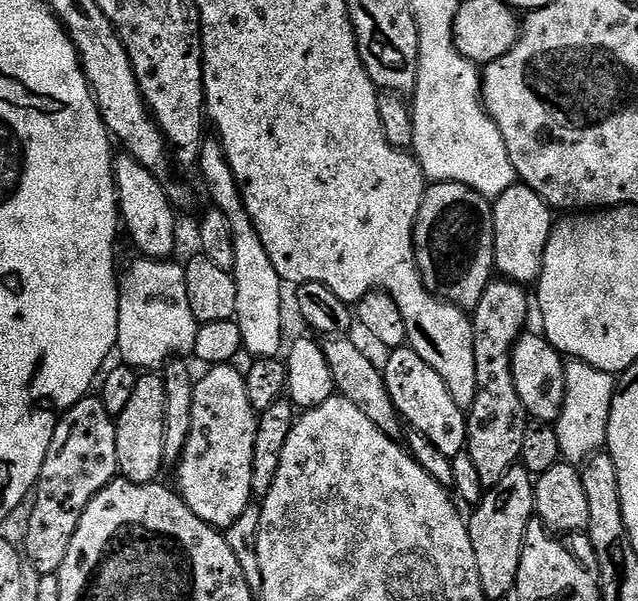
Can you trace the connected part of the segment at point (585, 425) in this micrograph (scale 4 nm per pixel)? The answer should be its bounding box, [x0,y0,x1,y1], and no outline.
[554,361,616,465]

